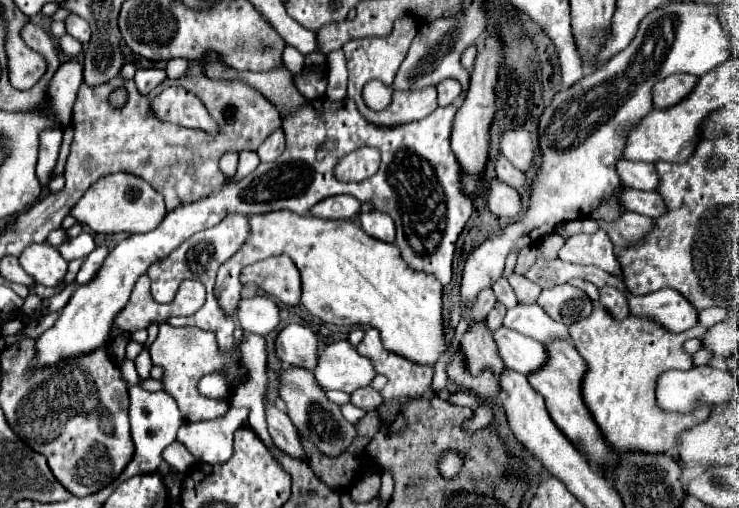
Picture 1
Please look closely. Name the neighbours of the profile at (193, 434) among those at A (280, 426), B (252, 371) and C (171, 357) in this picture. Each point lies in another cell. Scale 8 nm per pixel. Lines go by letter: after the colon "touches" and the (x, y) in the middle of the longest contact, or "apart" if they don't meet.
A: apart
B: touches (242, 407)
C: touches (208, 419)

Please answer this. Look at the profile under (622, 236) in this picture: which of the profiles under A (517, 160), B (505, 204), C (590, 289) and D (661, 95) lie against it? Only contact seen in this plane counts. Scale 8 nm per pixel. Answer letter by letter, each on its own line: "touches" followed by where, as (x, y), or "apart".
A: apart
B: apart
C: apart
D: apart

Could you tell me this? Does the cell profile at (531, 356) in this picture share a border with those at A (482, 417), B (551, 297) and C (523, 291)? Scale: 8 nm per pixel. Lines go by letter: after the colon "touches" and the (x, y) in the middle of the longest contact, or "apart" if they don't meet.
A: apart
B: apart
C: apart

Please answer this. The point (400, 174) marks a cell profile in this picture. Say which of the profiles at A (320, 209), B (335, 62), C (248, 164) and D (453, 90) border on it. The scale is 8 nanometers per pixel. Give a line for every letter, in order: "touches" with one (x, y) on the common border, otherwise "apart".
A: touches (335, 195)
B: touches (334, 99)
C: touches (246, 174)
D: touches (448, 104)

